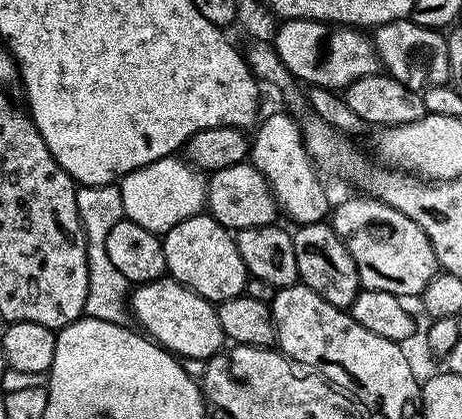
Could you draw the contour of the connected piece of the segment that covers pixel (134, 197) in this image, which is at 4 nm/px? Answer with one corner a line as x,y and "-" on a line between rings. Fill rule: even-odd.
171,157
152,161
128,173
117,184
120,197
123,198
125,218
140,225
140,229
148,229
152,234
161,237
180,225
180,221
203,214
206,207
206,180
207,176
185,158

